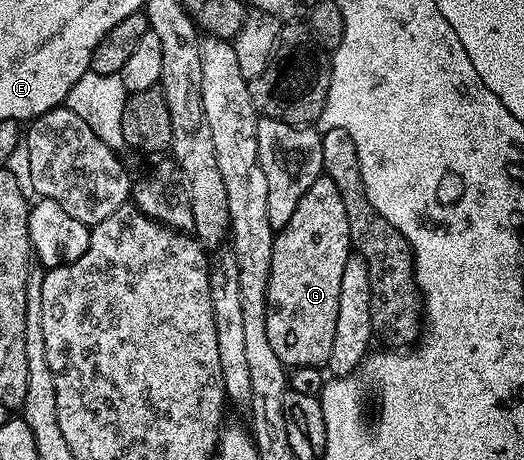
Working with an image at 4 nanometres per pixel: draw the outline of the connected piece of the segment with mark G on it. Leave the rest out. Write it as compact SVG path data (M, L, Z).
M321 176L306 188L306 196L298 200L298 208L294 208L294 216L286 220L286 224L278 231L275 231L272 239L272 255L270 256L270 280L268 281L268 303L266 304L266 337L277 354L278 360L284 362L285 367L295 368L298 366L319 366L323 367L330 356L330 347L334 345L334 324L338 320L338 292L342 289L342 271L346 269L346 260L353 253L354 247L350 236L350 220L346 220L346 204L342 204L342 196L338 196L338 188L334 180L327 176Z

